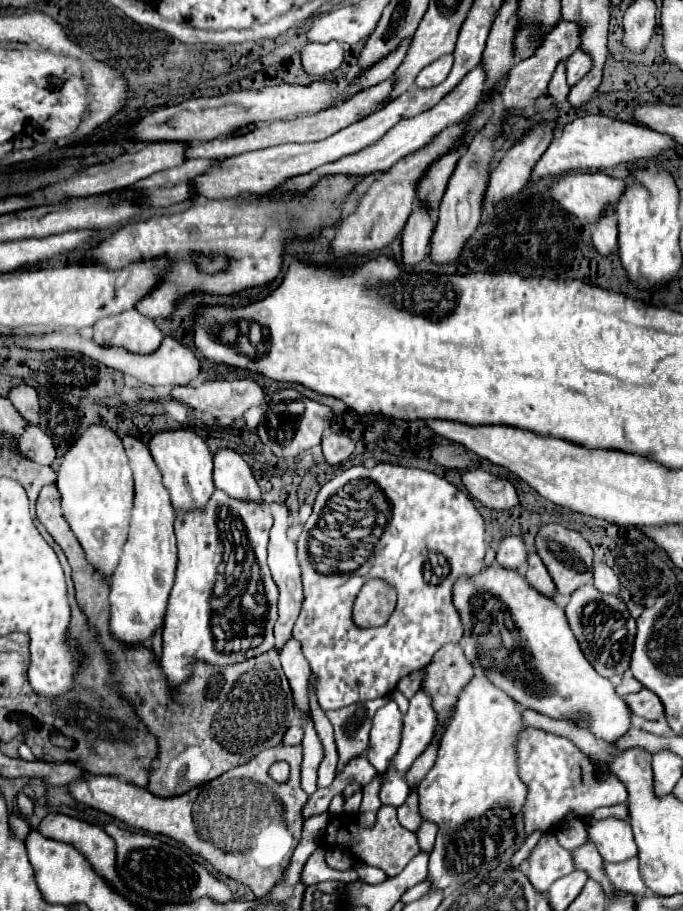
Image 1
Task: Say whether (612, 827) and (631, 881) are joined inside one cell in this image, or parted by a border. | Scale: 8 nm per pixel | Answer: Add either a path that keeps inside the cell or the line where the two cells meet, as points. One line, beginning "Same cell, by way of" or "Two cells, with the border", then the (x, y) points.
Two cells, with the border (603, 862), (621, 863), (622, 861), (627, 861), (628, 859), (637, 856)

